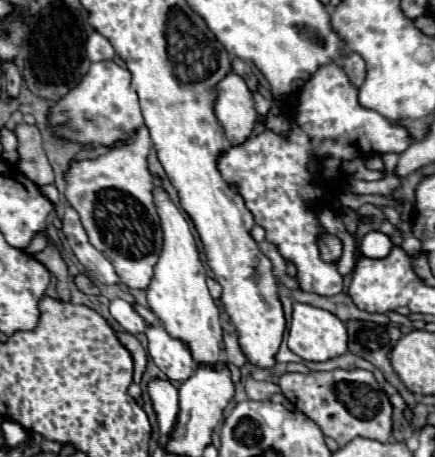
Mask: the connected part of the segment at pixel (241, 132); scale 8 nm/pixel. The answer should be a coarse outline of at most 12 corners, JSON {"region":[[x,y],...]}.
{"region":[[234,72],[218,84],[214,106],[230,144],[258,122],[252,92]]}

